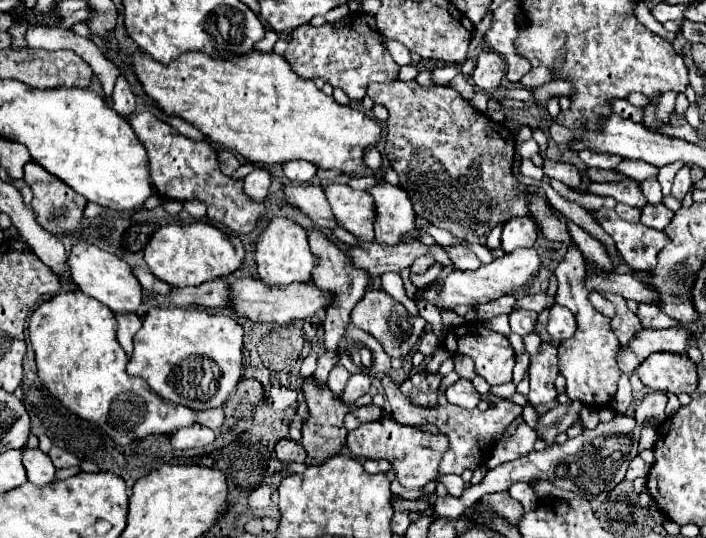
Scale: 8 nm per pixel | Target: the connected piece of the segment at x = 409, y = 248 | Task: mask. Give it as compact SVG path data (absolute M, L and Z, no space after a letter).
M412 241L406 245L402 245L402 243L398 243L398 245L358 243L350 249L346 249L344 253L348 253L348 259L356 269L364 269L370 277L380 277L386 271L398 273L398 271L410 267L414 263L414 259L424 253L432 253L442 267L450 265L450 259L440 245L426 247L420 241Z

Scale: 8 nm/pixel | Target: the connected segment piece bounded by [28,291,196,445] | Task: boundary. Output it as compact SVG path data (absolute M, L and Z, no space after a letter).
M68 291L58 293L46 303L42 303L32 315L30 315L30 343L36 353L36 367L38 377L48 387L48 391L60 399L60 403L80 419L86 419L102 429L114 443L128 445L132 441L144 439L148 435L170 435L176 429L188 427L196 421L196 411L184 409L184 405L172 405L170 401L164 401L162 397L156 397L148 385L138 379L130 377L126 373L128 355L120 349L116 341L116 319L114 313L102 305L100 301L88 297L80 291Z

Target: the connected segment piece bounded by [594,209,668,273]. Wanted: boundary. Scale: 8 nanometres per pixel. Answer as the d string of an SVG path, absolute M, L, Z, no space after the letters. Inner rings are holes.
M598 209L594 213L594 219L598 221L598 225L614 239L616 247L618 247L618 253L622 255L624 263L632 269L632 271L640 271L640 273L650 273L656 269L658 265L658 253L668 245L668 235L664 231L656 231L656 229L648 229L646 225L642 223L628 223L628 221L622 221L614 209Z

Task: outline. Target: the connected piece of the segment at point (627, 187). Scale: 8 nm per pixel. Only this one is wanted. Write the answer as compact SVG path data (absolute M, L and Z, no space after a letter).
M604 181L604 183L590 183L588 193L594 195L610 195L614 197L618 203L630 205L630 207L644 207L646 205L646 197L640 193L638 185L634 181Z

